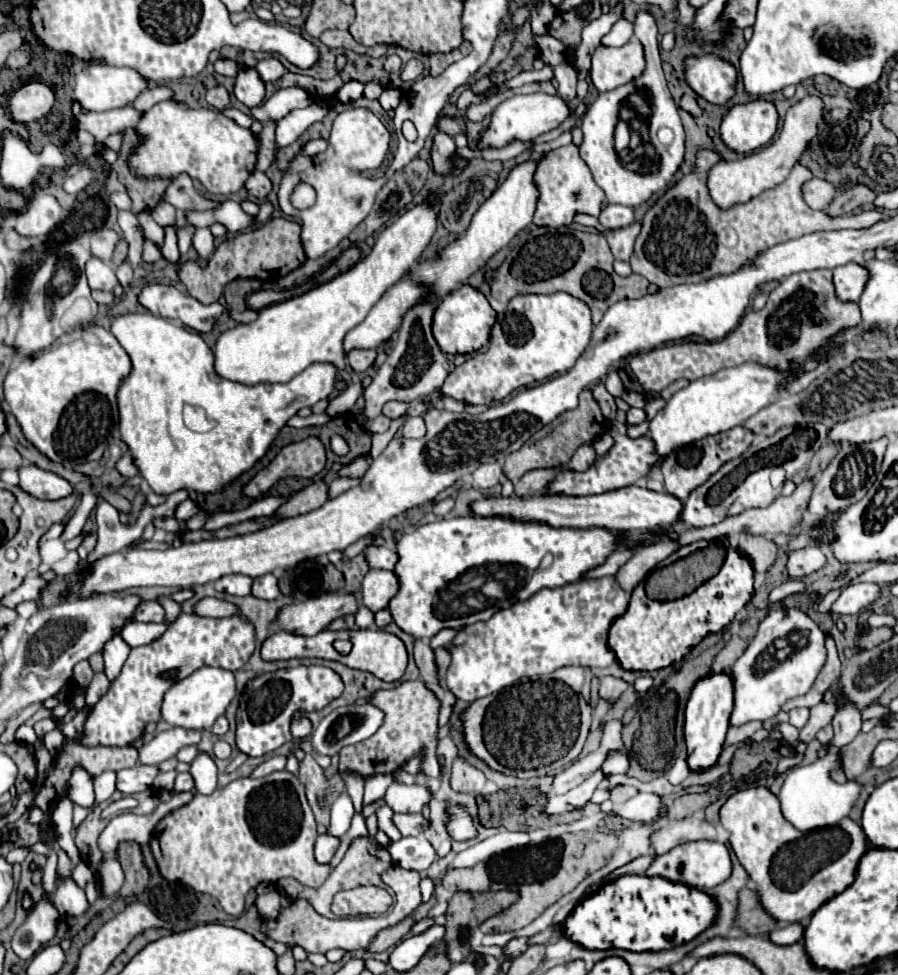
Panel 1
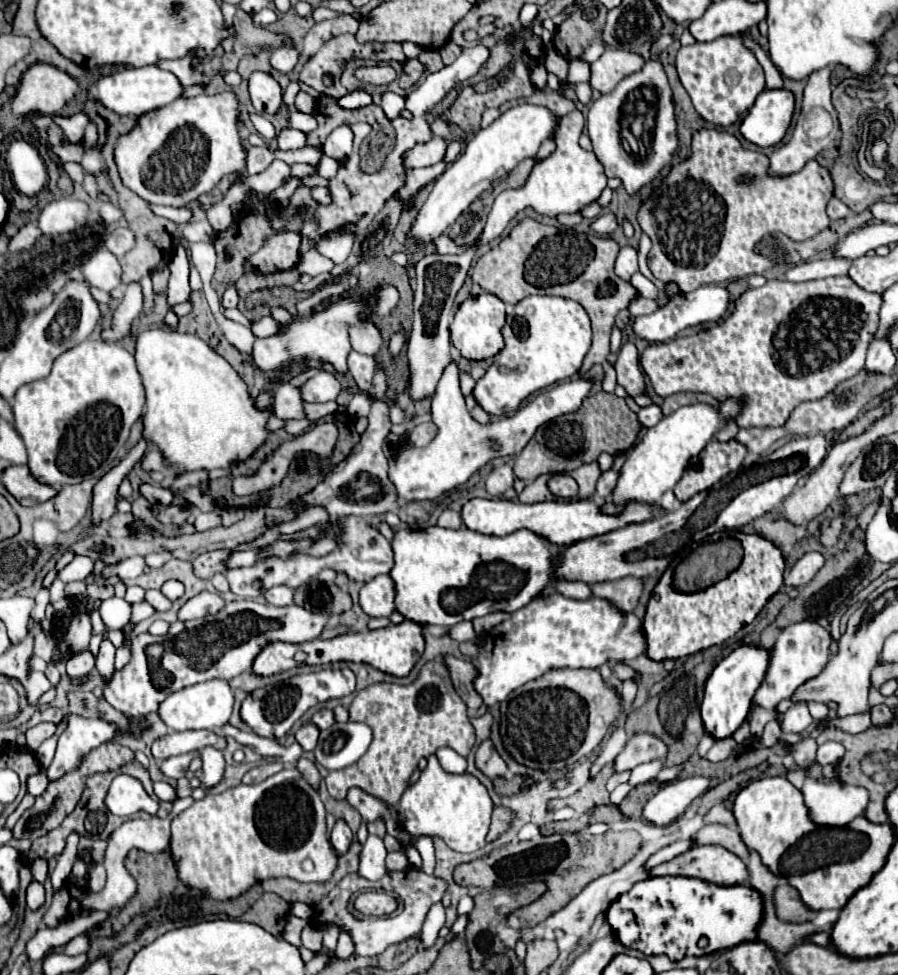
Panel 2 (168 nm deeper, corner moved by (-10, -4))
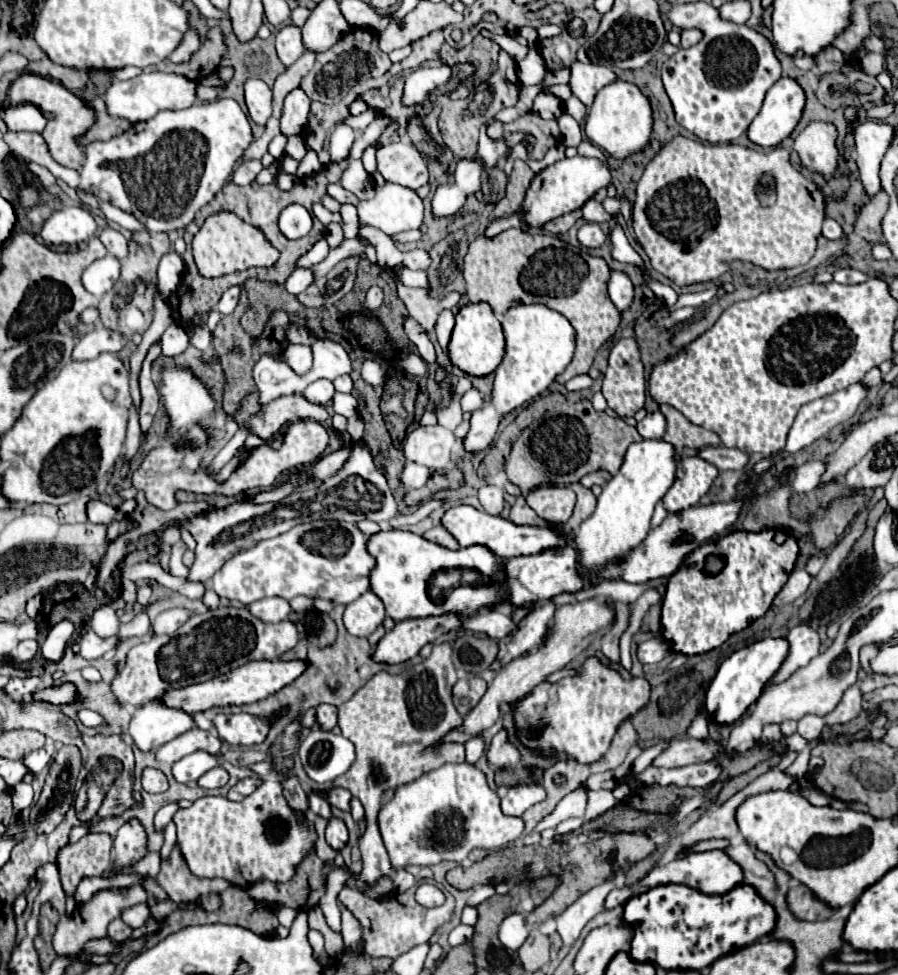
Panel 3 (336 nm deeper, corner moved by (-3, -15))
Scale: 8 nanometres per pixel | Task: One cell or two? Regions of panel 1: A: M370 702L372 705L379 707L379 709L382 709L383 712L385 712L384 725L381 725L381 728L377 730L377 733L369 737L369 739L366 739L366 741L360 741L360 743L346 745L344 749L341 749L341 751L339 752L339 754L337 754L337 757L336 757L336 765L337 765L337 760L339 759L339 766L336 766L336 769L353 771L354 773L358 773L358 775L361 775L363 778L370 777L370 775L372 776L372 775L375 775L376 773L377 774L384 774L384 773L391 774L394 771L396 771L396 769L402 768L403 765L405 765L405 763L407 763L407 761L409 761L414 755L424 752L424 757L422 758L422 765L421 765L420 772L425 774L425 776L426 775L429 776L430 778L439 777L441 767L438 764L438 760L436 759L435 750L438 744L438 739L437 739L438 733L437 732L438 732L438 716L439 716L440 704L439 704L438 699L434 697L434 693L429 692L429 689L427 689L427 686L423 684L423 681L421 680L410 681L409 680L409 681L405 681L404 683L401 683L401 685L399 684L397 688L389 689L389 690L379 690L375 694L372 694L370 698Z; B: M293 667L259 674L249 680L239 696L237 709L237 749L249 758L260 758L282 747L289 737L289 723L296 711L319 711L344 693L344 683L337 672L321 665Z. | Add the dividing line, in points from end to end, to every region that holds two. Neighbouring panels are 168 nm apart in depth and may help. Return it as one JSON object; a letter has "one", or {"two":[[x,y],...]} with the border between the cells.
{"A":"one","B":"one"}

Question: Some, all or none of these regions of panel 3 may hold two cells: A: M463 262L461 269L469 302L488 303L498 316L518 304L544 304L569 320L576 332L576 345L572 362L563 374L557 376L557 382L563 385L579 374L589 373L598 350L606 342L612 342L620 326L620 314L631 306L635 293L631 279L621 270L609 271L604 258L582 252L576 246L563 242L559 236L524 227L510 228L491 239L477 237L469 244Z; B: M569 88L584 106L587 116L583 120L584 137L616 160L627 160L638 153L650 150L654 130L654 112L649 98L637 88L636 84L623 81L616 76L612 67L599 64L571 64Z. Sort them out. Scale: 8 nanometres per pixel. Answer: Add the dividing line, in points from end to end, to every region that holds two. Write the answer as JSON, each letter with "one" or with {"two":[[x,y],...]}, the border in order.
{"A":{"two":[[611,271],[608,276],[606,291],[609,299],[620,313]]},"B":{"two":[[619,79],[608,83],[595,96],[589,109]]}}

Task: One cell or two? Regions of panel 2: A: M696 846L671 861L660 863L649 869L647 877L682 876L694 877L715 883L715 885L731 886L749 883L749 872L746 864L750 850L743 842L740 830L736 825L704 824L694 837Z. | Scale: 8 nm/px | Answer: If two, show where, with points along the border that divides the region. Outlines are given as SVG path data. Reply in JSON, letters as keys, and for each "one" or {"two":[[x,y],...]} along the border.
{"A":{"two":[[696,846],[699,844],[718,844],[724,846],[746,863]]}}

